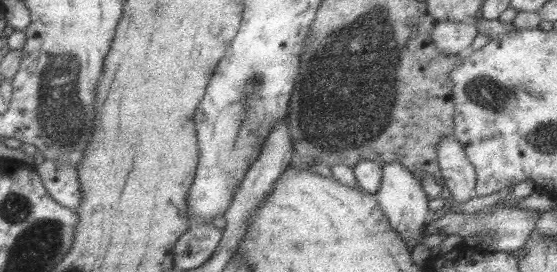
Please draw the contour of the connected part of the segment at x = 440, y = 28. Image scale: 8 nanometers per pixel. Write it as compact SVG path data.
M435 21L431 30L431 43L445 55L464 54L469 50L477 29L470 21Z

